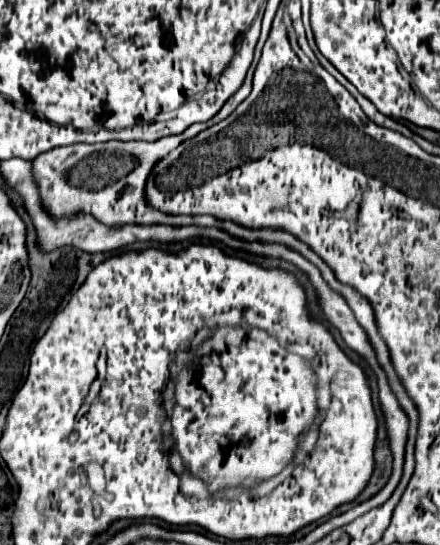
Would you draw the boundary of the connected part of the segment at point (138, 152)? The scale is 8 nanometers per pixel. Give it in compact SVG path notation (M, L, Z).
M256 60L252 62L252 68L248 70L248 76L246 76L246 80L244 80L244 84L240 86L240 90L226 102L226 106L210 120L210 122L206 122L206 124L194 124L194 126L190 126L186 132L182 132L182 134L176 134L176 136L166 136L166 138L160 138L160 140L156 140L156 142L118 142L118 140L110 140L110 142L104 142L104 144L70 144L70 146L62 146L62 148L54 148L54 150L50 150L50 152L46 152L46 154L40 154L32 164L34 164L34 178L36 178L36 182L38 182L38 190L40 190L40 194L42 194L42 198L44 198L44 206L46 206L46 210L52 214L52 216L56 216L56 218L64 218L64 214L72 214L74 210L82 210L82 212L88 212L88 214L94 214L100 222L104 222L106 226L122 226L122 224L128 224L128 222L132 222L132 224L172 224L172 226L184 226L190 224L200 224L200 226L216 226L216 228L222 228L222 230L226 230L228 234L232 234L232 236L238 236L238 238L244 238L244 240L268 240L268 242L284 242L286 246L290 246L290 248L294 248L294 250L298 250L304 258L312 262L317 268L320 268L320 272L322 272L322 276L324 276L324 280L336 290L336 292L340 292L346 300L348 300L348 304L350 304L350 308L352 308L352 312L354 312L354 316L356 316L356 320L360 322L360 326L366 330L366 334L368 334L368 338L370 338L370 342L372 342L372 346L374 346L374 350L376 350L376 354L378 354L378 362L382 364L382 368L384 368L384 372L388 374L388 382L390 382L390 386L392 386L392 390L394 390L394 394L396 394L396 398L398 398L398 402L402 404L402 408L406 410L406 414L408 414L408 418L410 418L410 442L408 442L408 446L412 444L412 440L416 438L416 432L418 432L418 424L420 424L420 412L418 412L418 408L416 408L416 404L412 402L412 398L408 396L408 392L406 392L406 388L402 386L402 382L400 382L400 378L398 378L398 374L396 374L396 370L394 370L394 366L392 366L392 362L390 362L390 350L388 350L388 346L386 346L386 342L382 342L382 336L378 334L378 328L376 328L376 322L374 322L374 310L372 310L372 306L370 306L370 302L366 302L366 298L362 298L356 290L350 290L350 286L342 286L336 278L334 278L334 272L326 266L326 262L324 262L313 250L308 248L304 242L298 242L298 238L294 238L294 236L290 236L290 234L286 234L284 230L250 230L250 228L246 228L246 226L238 226L236 222L222 222L222 220L218 220L218 218L210 218L210 214L198 214L197 216L186 216L186 215L174 215L174 214L162 214L160 210L150 210L150 206L146 206L146 178L148 178L148 174L150 174L150 170L152 170L152 166L156 166L162 158L164 158L164 154L170 154L180 142L184 142L184 140L188 140L188 138L194 138L198 132L202 132L202 130L206 130L206 128L210 128L212 124L216 124L216 122L220 122L220 120L224 120L230 112L234 112L234 108L250 94L250 90L252 90L252 72L254 72L254 66L256 66Z

